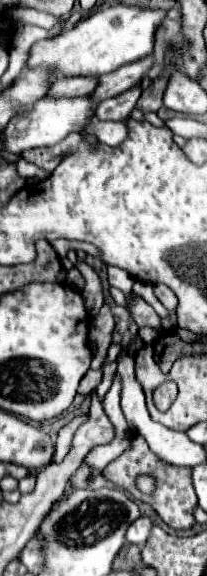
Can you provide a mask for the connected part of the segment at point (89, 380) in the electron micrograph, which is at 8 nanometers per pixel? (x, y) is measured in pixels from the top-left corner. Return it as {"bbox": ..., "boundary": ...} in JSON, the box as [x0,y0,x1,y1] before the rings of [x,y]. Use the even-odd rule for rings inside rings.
{"bbox":[79,369,101,393],"boundary":[[[89,369],[87,373],[85,373],[85,377],[81,379],[81,385],[79,385],[79,393],[91,393],[91,389],[95,389],[97,385],[99,385],[99,381],[101,381],[101,371],[93,371],[93,369]]]}

